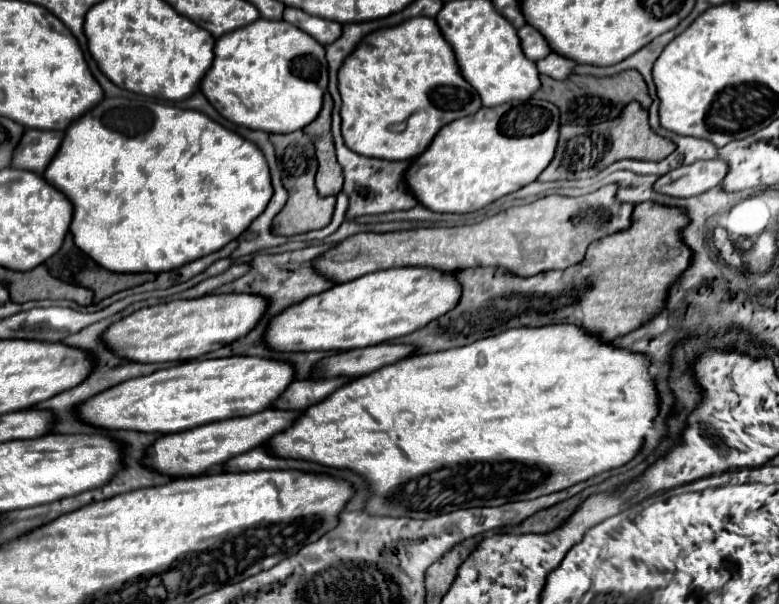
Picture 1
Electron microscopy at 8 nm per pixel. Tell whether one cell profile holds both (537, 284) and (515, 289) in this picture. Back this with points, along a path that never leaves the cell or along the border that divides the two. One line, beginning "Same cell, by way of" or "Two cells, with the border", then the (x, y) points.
Same cell, by way of (526, 287)

